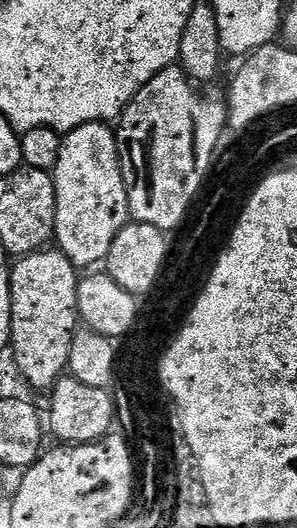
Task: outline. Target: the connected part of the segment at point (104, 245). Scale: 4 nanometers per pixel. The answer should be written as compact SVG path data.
M98 121L66 134L53 176L57 195L54 244L76 267L106 262L113 239L129 221L127 184L119 161L116 130Z

